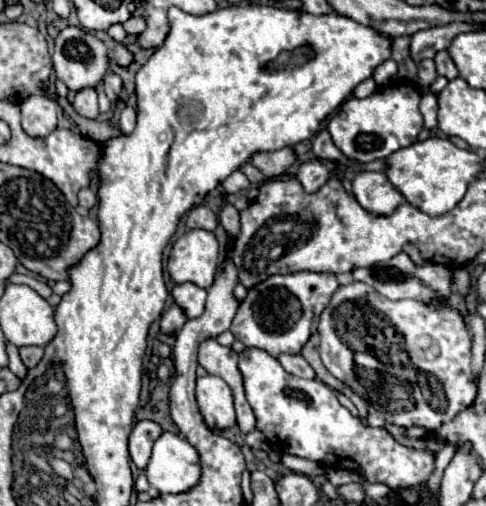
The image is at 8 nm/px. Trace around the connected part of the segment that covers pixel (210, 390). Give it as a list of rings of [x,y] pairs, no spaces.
[[[217,375],[197,377],[197,403],[205,423],[211,429],[229,429],[235,425],[233,395],[229,385]]]

